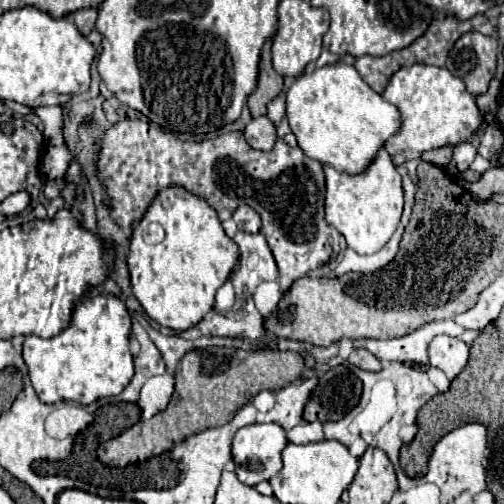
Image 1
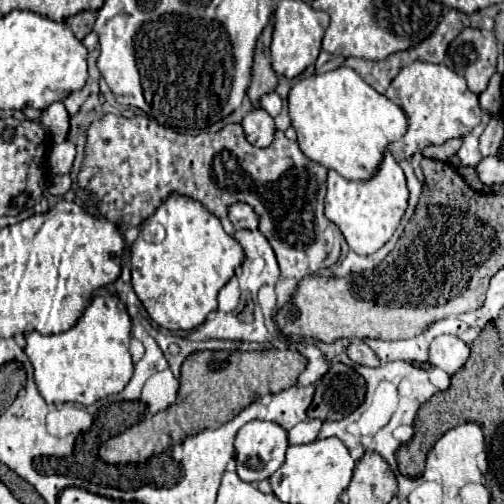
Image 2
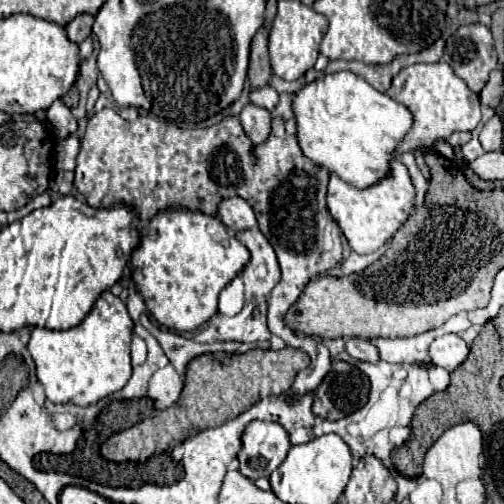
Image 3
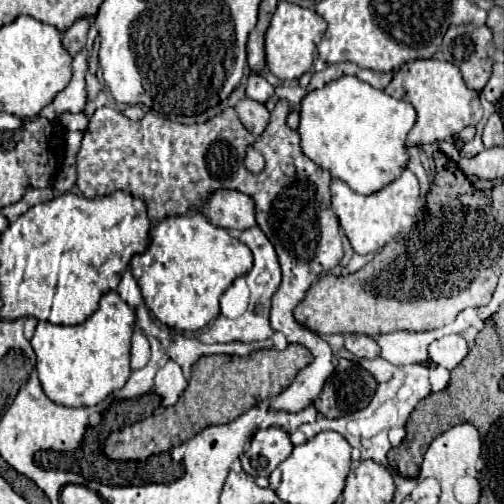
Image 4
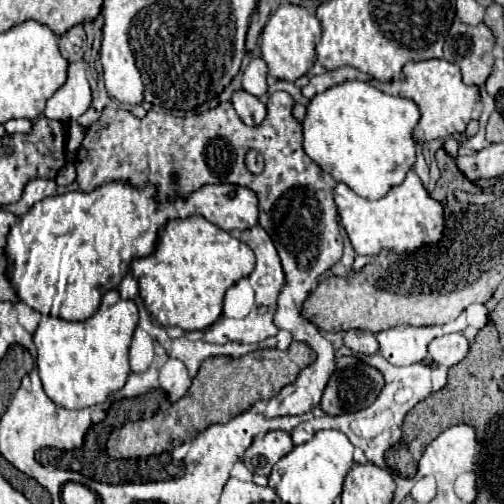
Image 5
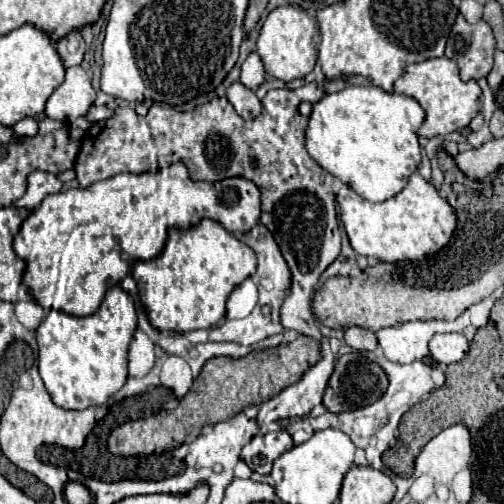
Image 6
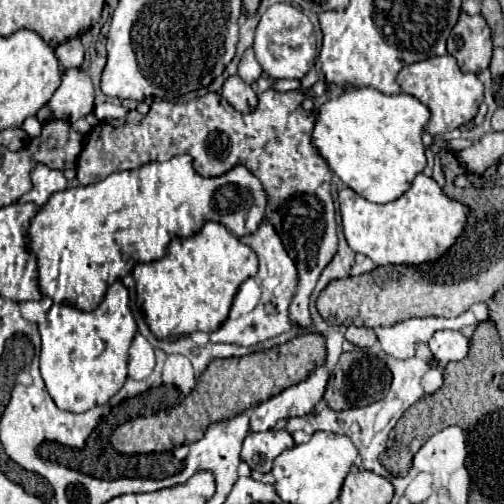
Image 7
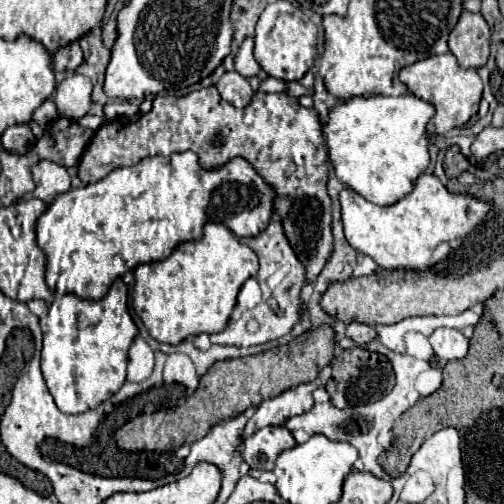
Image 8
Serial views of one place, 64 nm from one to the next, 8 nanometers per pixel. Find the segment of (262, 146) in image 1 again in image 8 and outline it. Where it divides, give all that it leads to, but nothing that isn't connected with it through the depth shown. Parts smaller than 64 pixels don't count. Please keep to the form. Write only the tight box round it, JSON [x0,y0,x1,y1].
[216,72,254,108]

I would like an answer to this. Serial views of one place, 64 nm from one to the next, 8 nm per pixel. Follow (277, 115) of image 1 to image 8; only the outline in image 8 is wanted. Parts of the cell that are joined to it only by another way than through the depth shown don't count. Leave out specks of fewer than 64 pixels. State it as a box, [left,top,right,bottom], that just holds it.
[234,38,260,78]

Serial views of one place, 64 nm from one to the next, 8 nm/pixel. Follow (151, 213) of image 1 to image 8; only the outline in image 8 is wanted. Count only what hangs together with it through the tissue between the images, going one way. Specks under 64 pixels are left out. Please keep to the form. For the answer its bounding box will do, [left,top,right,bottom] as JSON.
[132,222,256,344]

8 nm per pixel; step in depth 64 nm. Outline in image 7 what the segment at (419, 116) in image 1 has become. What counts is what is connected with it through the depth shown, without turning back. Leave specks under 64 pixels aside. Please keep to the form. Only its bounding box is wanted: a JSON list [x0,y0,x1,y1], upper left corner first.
[398,54,484,136]

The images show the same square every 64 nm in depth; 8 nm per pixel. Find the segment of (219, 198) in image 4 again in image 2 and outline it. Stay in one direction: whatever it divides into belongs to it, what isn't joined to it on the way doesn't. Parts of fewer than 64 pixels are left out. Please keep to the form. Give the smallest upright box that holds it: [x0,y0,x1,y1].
[228,202,258,230]

